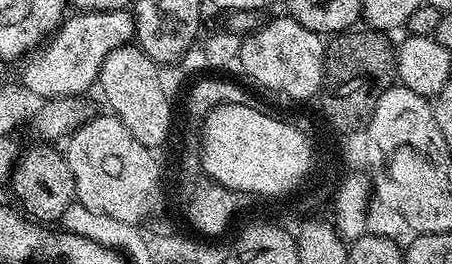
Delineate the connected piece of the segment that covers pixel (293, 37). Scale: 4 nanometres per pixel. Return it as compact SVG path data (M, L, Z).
M280 16L242 40L242 74L273 93L282 93L293 101L312 102L321 92L325 75L326 42L322 34L307 31L294 17Z

